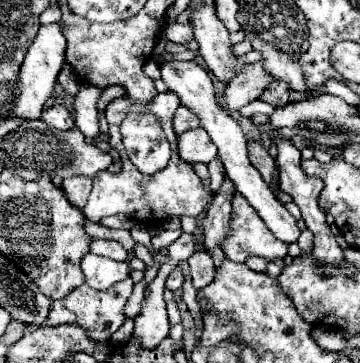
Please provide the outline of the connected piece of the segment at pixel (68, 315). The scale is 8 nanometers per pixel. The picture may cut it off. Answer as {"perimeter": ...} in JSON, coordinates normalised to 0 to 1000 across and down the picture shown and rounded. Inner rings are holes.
{"perimeter":[[[367,766],[339,771],[333,782],[317,782],[311,793],[289,799],[289,804],[267,804],[261,793],[244,793],[244,782],[228,782],[222,793],[200,799],[183,821],[144,832],[139,848],[139,876],[133,887],[122,887],[117,898],[156,898],[156,893],[217,893],[228,898],[244,926],[256,926],[256,937],[267,942],[300,942],[306,926],[344,893],[350,871],[344,871],[344,837],[356,826],[356,815],[367,810]]]}

